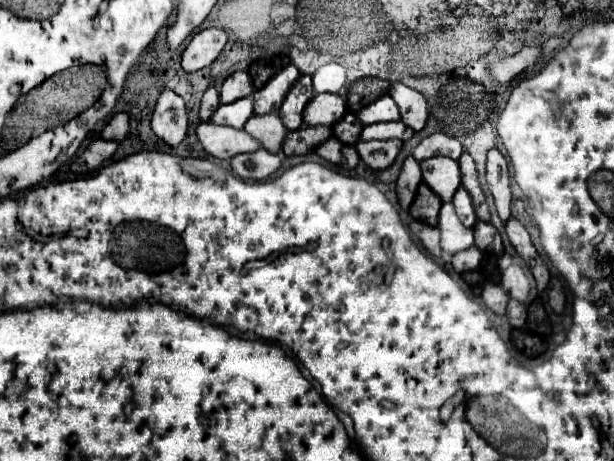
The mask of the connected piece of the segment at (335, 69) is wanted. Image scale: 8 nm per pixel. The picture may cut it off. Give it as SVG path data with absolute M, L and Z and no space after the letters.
M336 62L320 66L312 74L312 86L316 92L340 92L344 82L346 82L346 70Z

